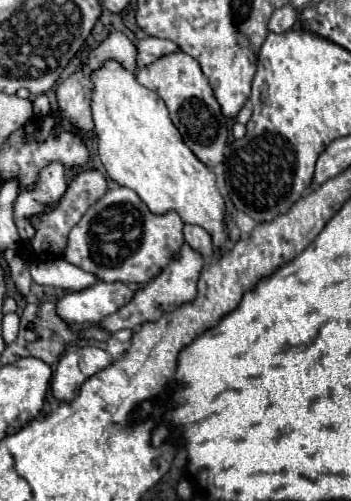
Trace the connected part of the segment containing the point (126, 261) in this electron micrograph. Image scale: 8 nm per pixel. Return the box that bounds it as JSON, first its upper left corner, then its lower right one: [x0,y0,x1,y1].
[63,187,183,283]

